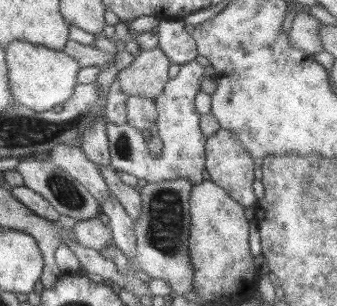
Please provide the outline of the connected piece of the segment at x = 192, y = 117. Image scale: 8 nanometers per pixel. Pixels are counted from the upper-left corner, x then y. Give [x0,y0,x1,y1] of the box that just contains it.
[106,59,205,186]

